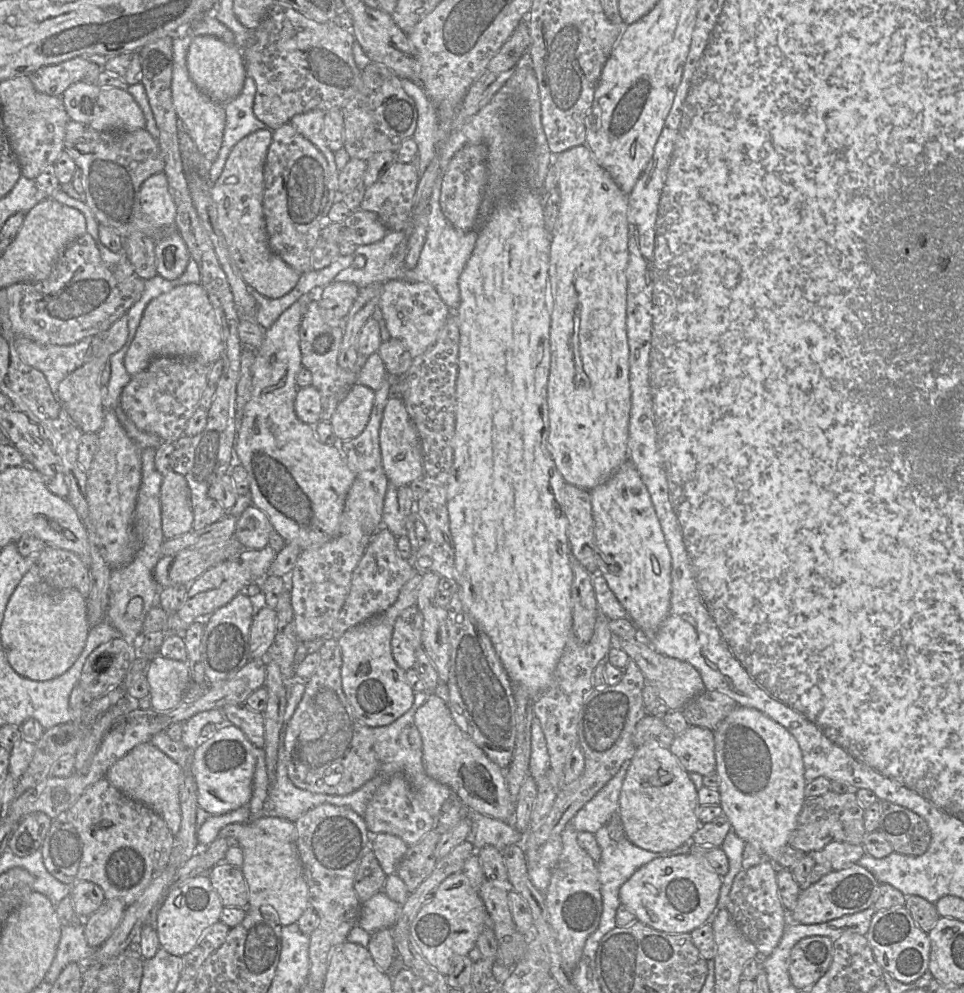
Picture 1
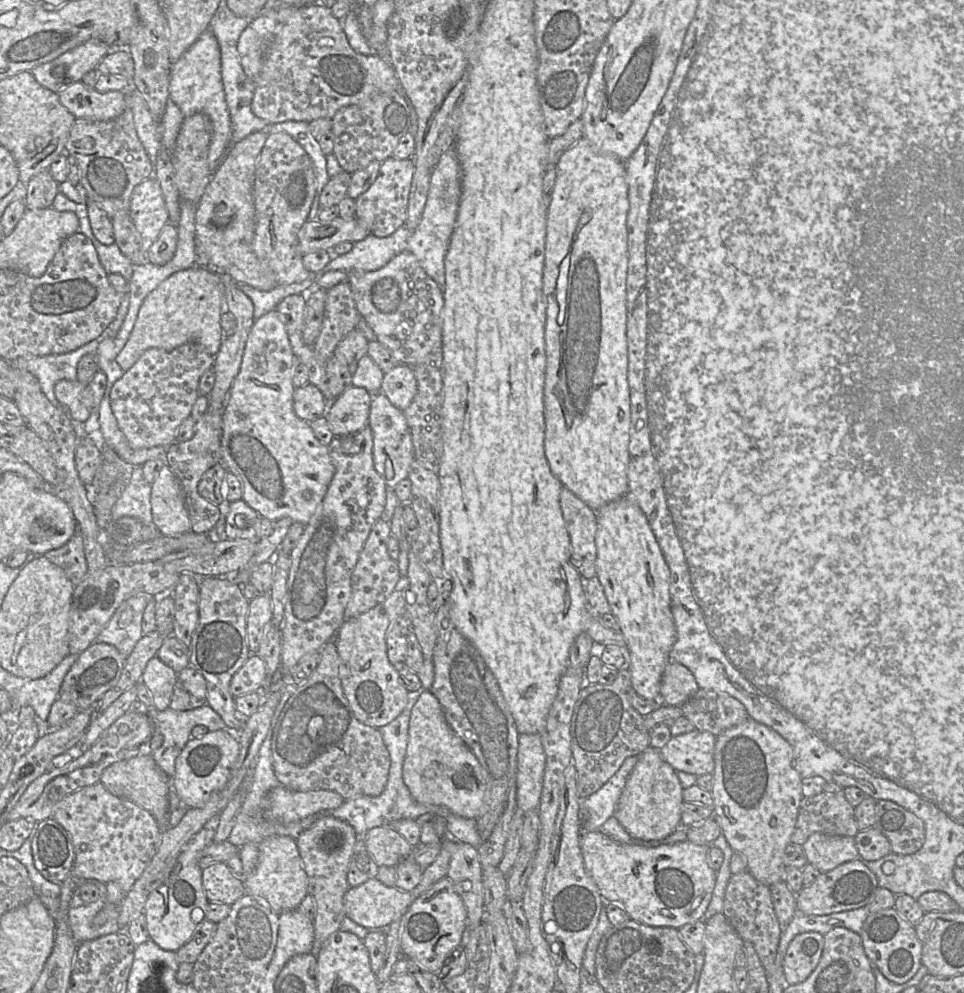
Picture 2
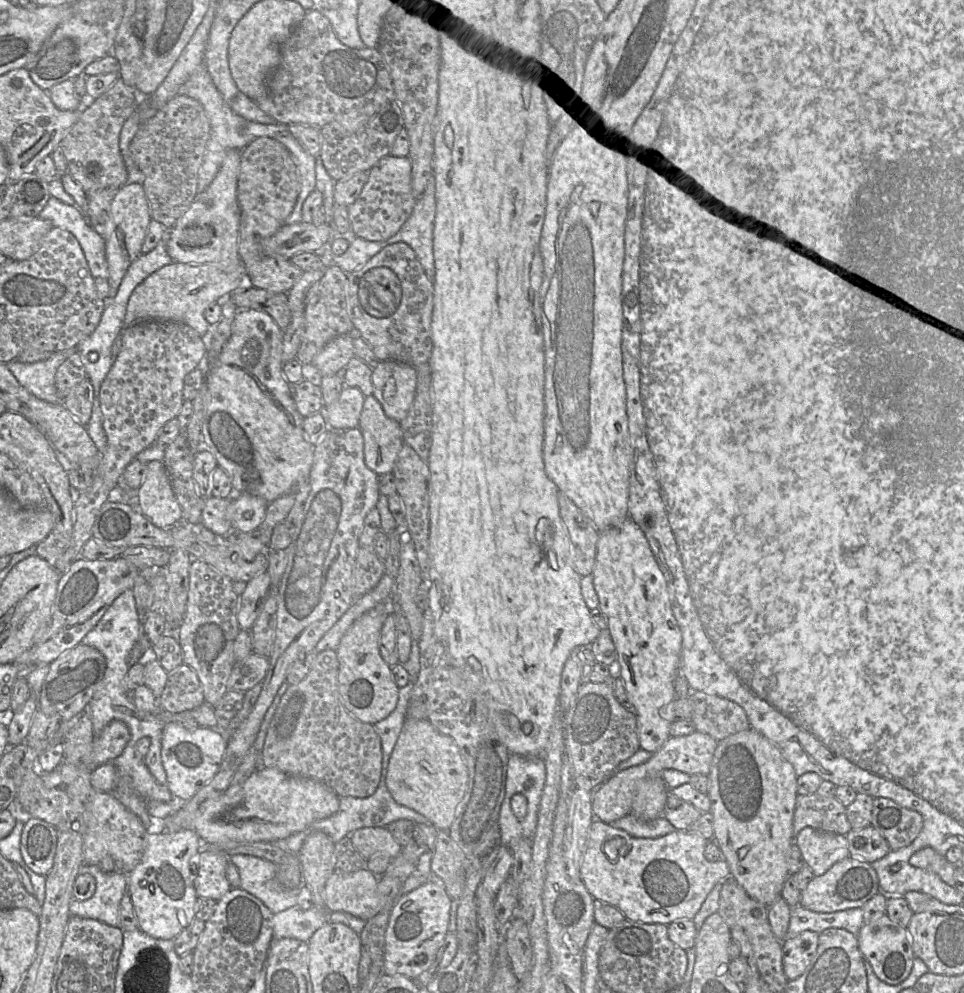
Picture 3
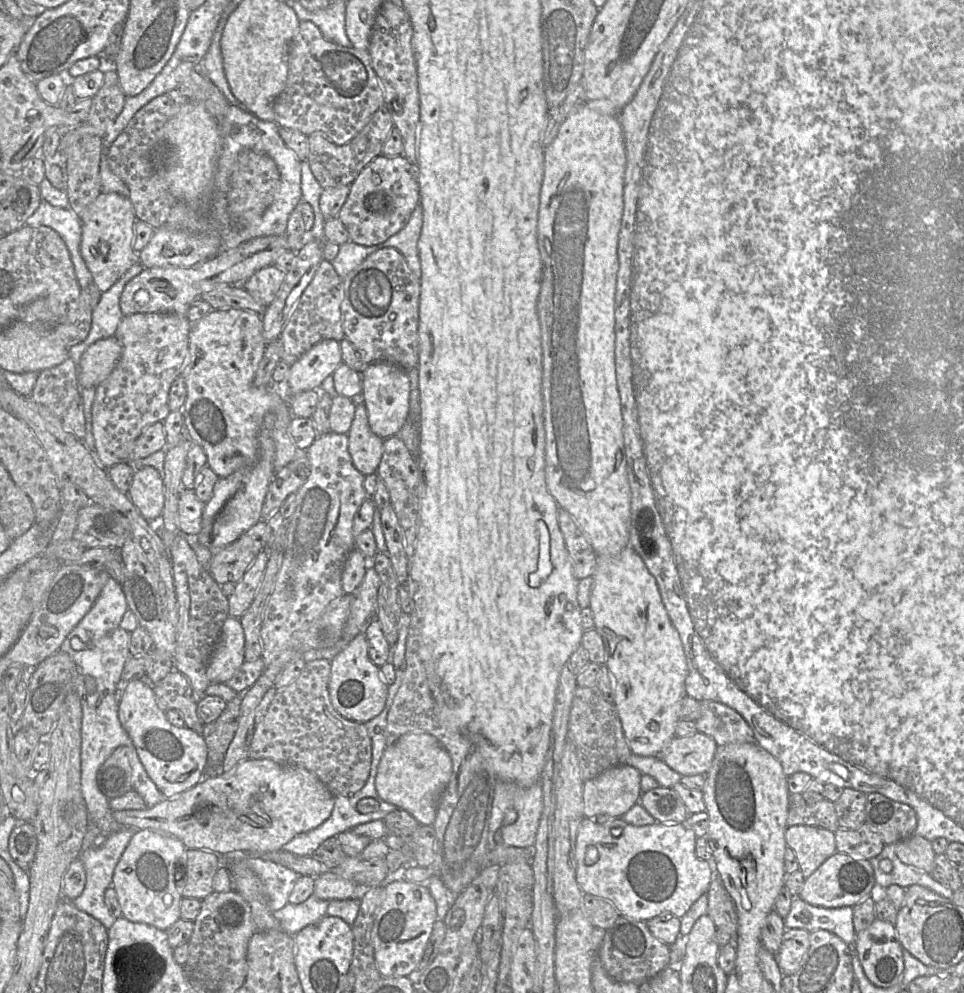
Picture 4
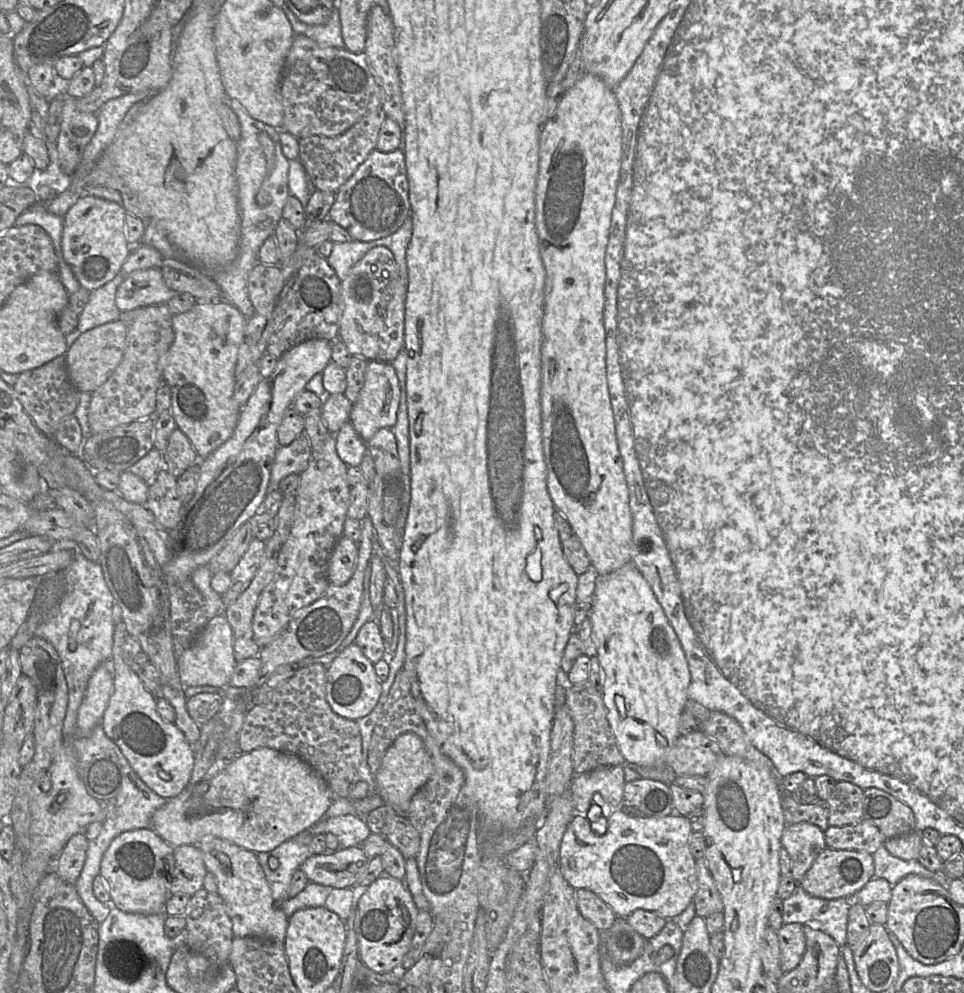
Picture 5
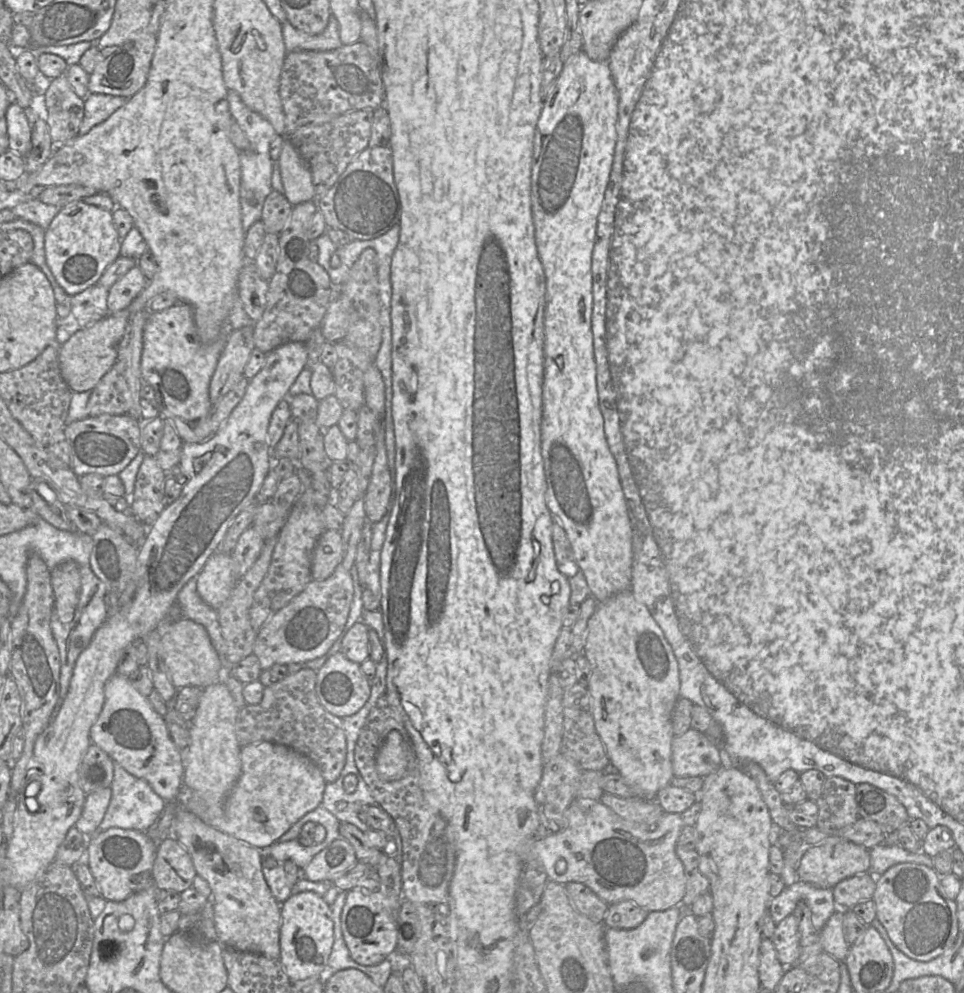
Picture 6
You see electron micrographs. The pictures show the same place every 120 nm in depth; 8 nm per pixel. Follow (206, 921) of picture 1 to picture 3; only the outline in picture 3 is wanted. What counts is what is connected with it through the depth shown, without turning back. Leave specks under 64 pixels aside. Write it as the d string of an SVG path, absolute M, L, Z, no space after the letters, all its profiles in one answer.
M193 830L177 832L147 833L141 861L134 870L125 875L127 892L130 895L138 919L139 929L158 939L173 940L195 918L195 904L198 899L191 871L191 858L203 850L203 841Z

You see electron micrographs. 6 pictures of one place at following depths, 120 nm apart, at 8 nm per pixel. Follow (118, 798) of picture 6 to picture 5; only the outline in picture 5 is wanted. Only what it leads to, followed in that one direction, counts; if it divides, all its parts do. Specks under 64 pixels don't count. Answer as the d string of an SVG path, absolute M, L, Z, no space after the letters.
M118 754L117 760L122 768L122 783L115 806L103 822L99 834L103 840L123 829L151 828L152 815L167 801L140 779L123 754Z

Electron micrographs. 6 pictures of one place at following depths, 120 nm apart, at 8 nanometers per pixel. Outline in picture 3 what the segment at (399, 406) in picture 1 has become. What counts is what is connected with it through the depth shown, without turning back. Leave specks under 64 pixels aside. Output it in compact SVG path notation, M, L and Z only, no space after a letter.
M371 395L364 398L357 428L363 436L367 468L377 476L391 474L403 446L399 423L388 418Z

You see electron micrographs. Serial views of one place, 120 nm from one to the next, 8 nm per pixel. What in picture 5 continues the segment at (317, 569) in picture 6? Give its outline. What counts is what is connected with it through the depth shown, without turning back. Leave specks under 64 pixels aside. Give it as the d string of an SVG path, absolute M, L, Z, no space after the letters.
M341 537L329 559L328 579L330 585L346 584L355 572L357 559L357 545L351 539Z

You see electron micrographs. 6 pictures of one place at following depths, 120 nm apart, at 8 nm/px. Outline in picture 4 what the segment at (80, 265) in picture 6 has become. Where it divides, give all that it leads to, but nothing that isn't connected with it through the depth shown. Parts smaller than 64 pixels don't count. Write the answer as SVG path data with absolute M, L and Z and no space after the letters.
M102 192L83 212L81 255L93 276L93 282L106 291L137 261L134 249L137 216L129 197L116 192Z

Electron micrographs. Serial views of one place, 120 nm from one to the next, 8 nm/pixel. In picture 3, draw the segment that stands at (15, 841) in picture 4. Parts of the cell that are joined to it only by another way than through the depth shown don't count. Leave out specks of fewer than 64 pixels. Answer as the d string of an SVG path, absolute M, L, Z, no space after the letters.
M31 818L23 827L20 851L35 873L46 876L53 867L57 848L57 829L44 820Z

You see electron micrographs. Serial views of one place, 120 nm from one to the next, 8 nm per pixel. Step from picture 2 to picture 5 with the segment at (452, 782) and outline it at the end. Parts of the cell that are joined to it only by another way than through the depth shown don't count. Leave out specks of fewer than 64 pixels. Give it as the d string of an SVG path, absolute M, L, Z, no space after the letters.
M413 732L400 734L383 755L376 774L376 793L387 805L406 812L412 797L429 780L433 770L431 757L422 739Z

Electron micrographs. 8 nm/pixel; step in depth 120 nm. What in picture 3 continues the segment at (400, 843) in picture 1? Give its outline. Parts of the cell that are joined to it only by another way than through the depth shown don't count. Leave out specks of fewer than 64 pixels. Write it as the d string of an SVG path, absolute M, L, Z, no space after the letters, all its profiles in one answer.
M386 827L360 828L351 832L347 837L367 860L375 854L395 858L402 850L402 846L394 839L392 832Z

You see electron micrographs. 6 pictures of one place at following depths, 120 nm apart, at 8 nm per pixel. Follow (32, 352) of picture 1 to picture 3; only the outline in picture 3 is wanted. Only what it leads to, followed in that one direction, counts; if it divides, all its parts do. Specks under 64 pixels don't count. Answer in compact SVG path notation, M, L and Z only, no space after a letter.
M76 347L55 352L46 360L33 363L14 360L6 365L18 382L37 398L62 403L55 385L55 374L58 367L74 353L77 353Z

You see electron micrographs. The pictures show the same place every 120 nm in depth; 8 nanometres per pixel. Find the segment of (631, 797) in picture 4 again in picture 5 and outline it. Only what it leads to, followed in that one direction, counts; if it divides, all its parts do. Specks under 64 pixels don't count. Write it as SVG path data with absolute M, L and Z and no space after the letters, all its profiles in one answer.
M623 766L600 767L575 775L570 786L575 813L587 813L595 794L614 809L621 808L625 783Z

